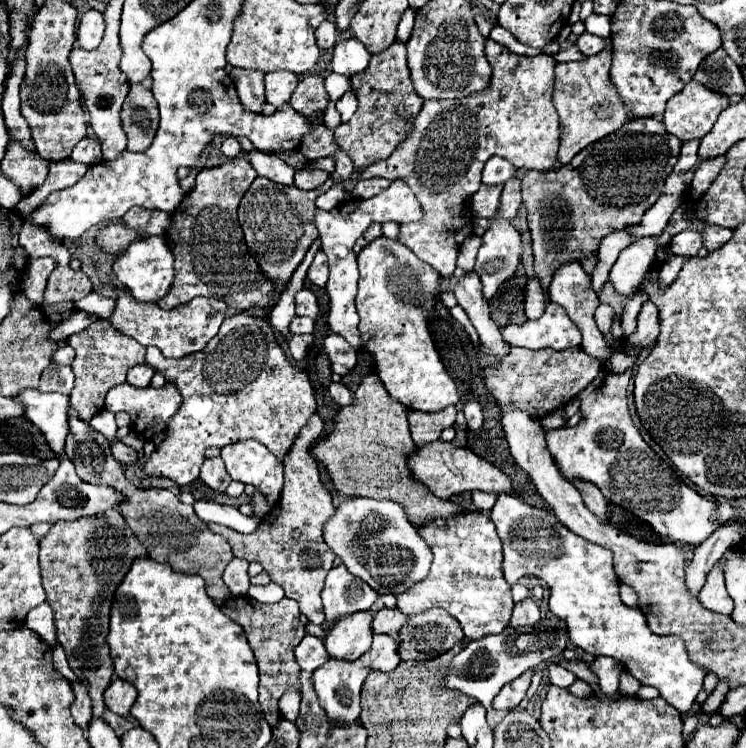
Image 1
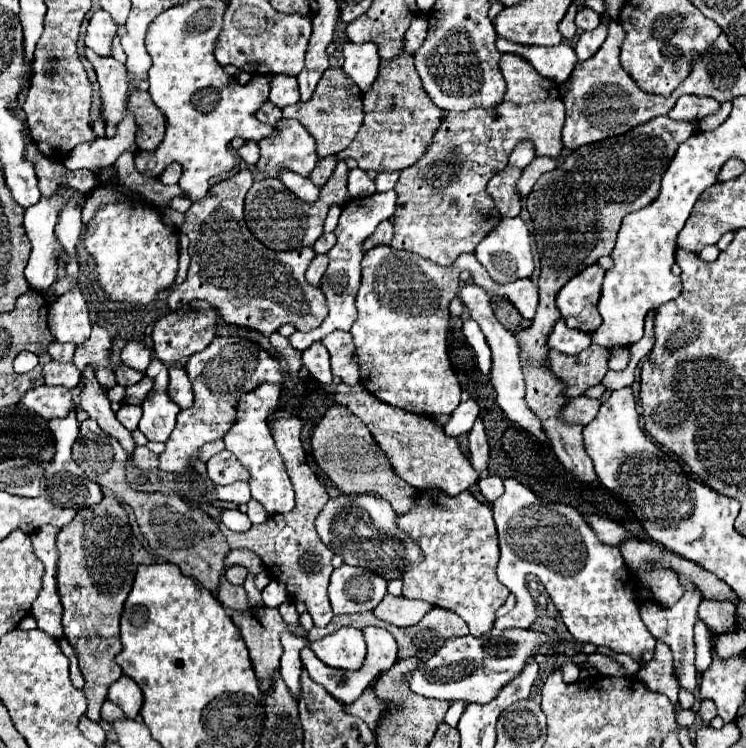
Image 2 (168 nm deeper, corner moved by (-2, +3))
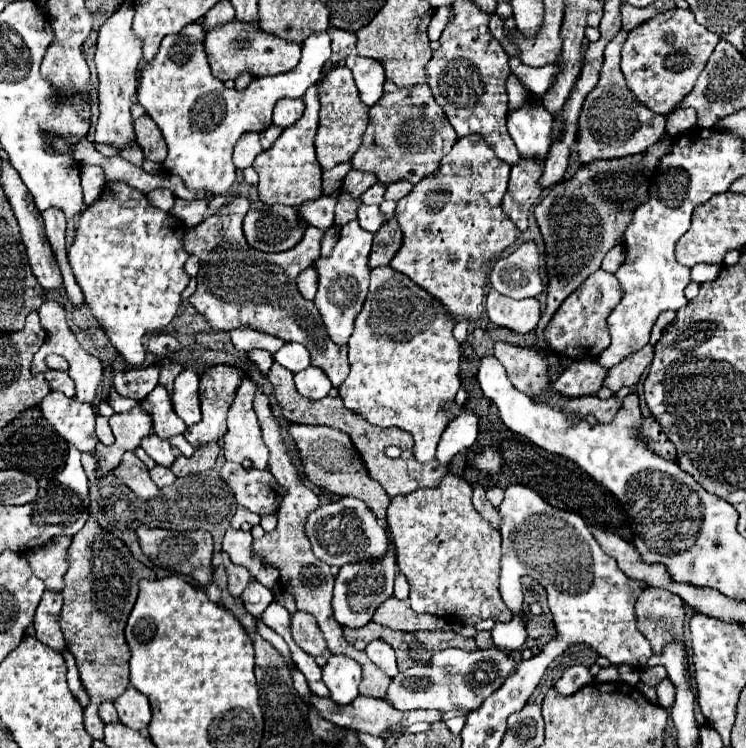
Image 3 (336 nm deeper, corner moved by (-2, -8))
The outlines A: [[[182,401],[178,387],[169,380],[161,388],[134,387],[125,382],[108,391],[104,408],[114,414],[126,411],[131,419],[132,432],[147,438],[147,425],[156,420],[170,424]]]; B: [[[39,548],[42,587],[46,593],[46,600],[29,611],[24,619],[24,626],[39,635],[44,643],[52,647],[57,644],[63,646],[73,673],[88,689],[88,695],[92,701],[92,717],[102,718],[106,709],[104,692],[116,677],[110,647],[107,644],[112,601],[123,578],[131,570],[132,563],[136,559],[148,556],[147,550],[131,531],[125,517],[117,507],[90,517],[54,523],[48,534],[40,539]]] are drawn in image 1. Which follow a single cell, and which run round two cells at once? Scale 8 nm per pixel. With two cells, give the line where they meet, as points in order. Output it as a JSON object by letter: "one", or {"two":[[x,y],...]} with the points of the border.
{"A":"one","B":{"two":[[46,599],[52,609],[58,643]]}}

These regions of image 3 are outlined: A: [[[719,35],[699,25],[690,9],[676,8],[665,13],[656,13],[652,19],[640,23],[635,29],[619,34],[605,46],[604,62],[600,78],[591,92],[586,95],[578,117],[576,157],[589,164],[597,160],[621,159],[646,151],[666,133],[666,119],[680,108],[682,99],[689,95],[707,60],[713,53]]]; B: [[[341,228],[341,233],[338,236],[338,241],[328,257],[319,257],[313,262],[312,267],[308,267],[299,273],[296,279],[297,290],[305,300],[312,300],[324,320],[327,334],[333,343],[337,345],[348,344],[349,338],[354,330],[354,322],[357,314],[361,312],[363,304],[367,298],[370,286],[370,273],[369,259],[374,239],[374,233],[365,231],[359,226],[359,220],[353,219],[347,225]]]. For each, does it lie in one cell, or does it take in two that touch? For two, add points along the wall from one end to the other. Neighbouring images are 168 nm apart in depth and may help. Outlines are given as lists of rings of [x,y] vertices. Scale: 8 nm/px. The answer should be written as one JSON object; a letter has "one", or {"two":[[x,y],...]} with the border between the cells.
{"A":{"two":[[628,32],[619,52],[619,66],[625,82],[643,104],[654,112],[667,116]]},"B":{"two":[[313,266],[317,276],[317,286],[312,300]]}}

